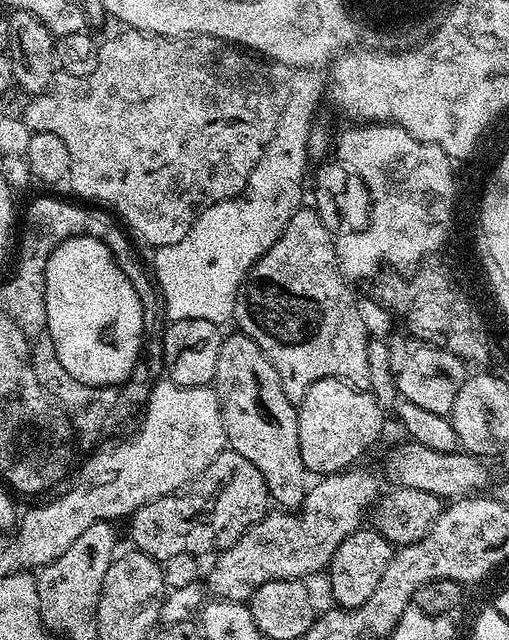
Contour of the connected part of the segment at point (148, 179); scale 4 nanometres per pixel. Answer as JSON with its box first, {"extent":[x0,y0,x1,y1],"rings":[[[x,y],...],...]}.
{"extent":[21,28,292,249],"rings":[[[127,28],[120,36],[107,41],[104,39],[100,43],[97,70],[93,70],[93,74],[77,78],[77,74],[56,71],[51,85],[44,92],[28,99],[31,101],[24,106],[21,119],[32,132],[57,134],[57,138],[65,142],[69,149],[69,181],[71,180],[72,190],[76,192],[74,195],[80,201],[110,210],[140,245],[151,244],[152,249],[164,248],[173,242],[179,242],[189,226],[193,226],[195,219],[209,206],[232,200],[234,196],[242,194],[249,174],[253,174],[253,166],[257,166],[261,154],[265,154],[265,146],[269,146],[269,138],[273,138],[273,130],[277,130],[277,122],[281,118],[281,110],[285,110],[285,102],[289,102],[292,75],[292,69],[285,64],[260,58],[250,51],[212,36],[158,36],[152,32],[138,32],[136,28]]]}

